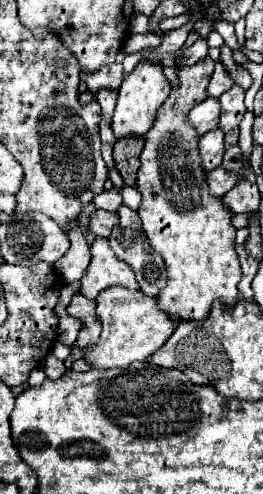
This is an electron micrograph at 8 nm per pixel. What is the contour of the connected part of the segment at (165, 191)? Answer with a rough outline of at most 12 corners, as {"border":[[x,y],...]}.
{"border":[[214,59],[178,69],[140,155],[138,215],[168,283],[158,309],[202,323],[242,277],[230,209],[186,111]]}

